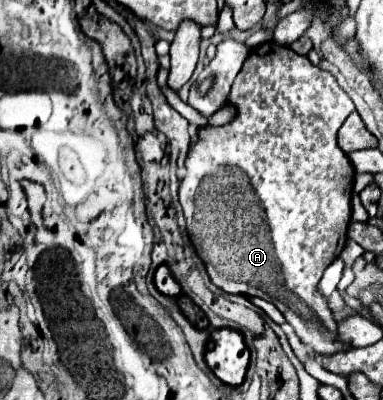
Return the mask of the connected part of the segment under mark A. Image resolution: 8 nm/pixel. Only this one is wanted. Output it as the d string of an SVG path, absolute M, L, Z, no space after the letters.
M264 42L256 48L250 50L250 56L246 58L246 64L242 66L240 74L236 76L232 90L228 94L226 100L228 106L234 106L236 116L224 124L224 126L208 126L208 128L200 128L196 134L194 144L188 150L186 156L186 174L180 180L178 186L178 198L182 204L182 212L186 218L186 232L196 248L196 254L202 258L204 266L208 264L208 276L212 280L214 286L218 286L220 290L228 292L228 294L242 294L248 298L262 298L262 300L270 300L286 318L286 322L294 328L296 336L308 344L316 354L336 354L342 350L350 350L348 344L336 342L336 320L332 318L332 312L326 304L326 298L318 292L318 280L322 278L324 270L340 256L344 244L346 244L346 230L348 230L348 222L350 222L350 196L352 196L352 182L354 182L354 168L348 160L348 156L340 150L340 146L336 144L336 134L340 130L340 126L344 124L344 120L356 110L354 102L348 98L348 94L338 86L336 78L326 72L320 70L318 66L314 66L306 56L296 54L294 50L290 50L288 46L282 44L274 44Z

